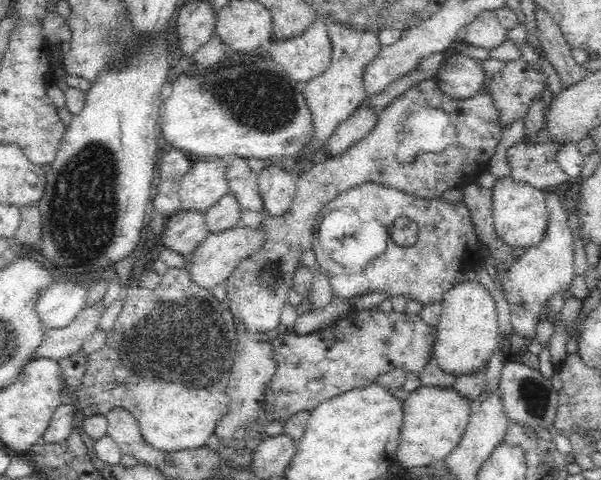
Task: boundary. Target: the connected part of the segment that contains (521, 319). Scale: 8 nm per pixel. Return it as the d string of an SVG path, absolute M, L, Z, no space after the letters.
M547 190L546 205L548 210L548 225L538 245L527 247L526 252L521 255L516 264L513 264L506 276L496 276L505 289L504 298L510 304L511 323L514 333L519 336L533 339L536 335L536 323L538 313L547 304L552 295L560 293L562 289L569 286L574 271L574 247L573 233L568 224L568 211L564 203L556 194Z

